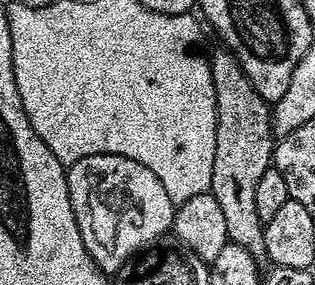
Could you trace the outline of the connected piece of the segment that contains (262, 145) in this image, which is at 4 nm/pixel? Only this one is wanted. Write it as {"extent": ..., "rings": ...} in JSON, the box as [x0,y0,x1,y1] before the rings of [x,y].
{"extent":[209,50,277,258],"rings":[[[226,50],[218,51],[210,53],[209,56],[215,95],[215,149],[213,150],[213,178],[210,192],[221,206],[228,241],[237,246],[245,246],[249,254],[263,258],[267,254],[263,237],[265,222],[257,214],[256,191],[257,181],[261,179],[261,174],[265,174],[267,168],[272,167],[275,154],[277,140],[272,131],[272,109],[268,101],[263,100],[261,94],[257,94],[257,90],[253,90],[253,84],[249,82],[245,70],[241,70],[234,54]]]}

